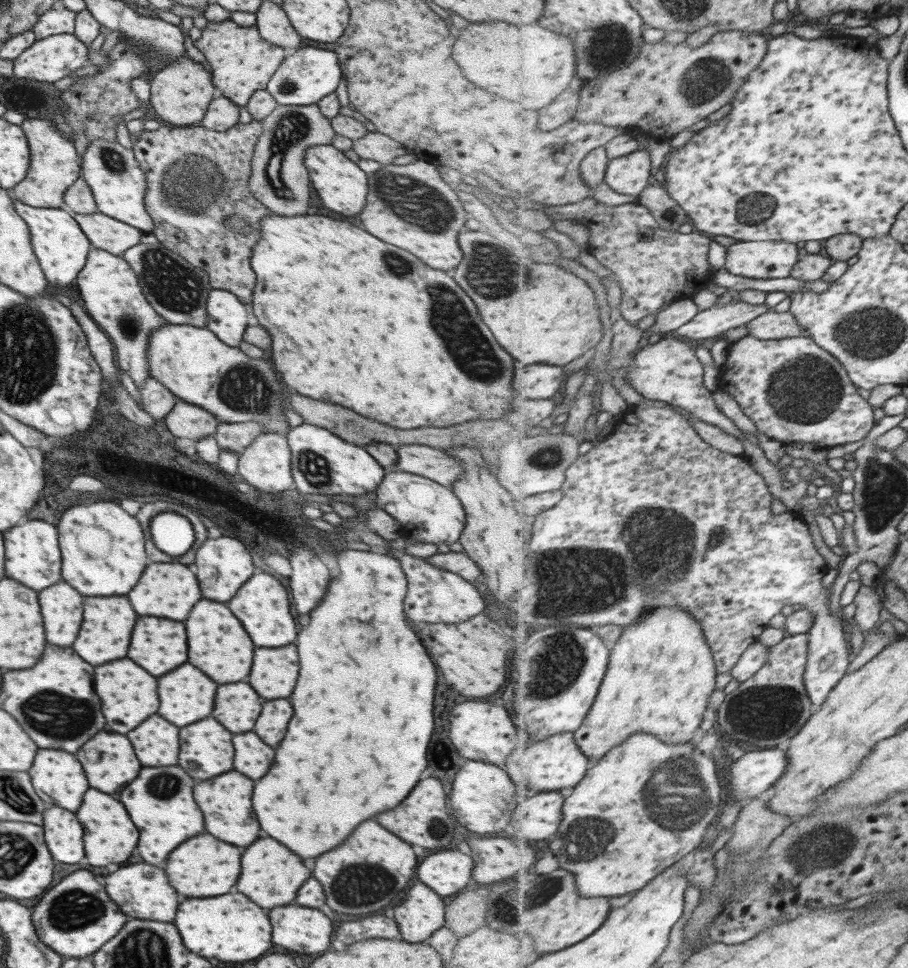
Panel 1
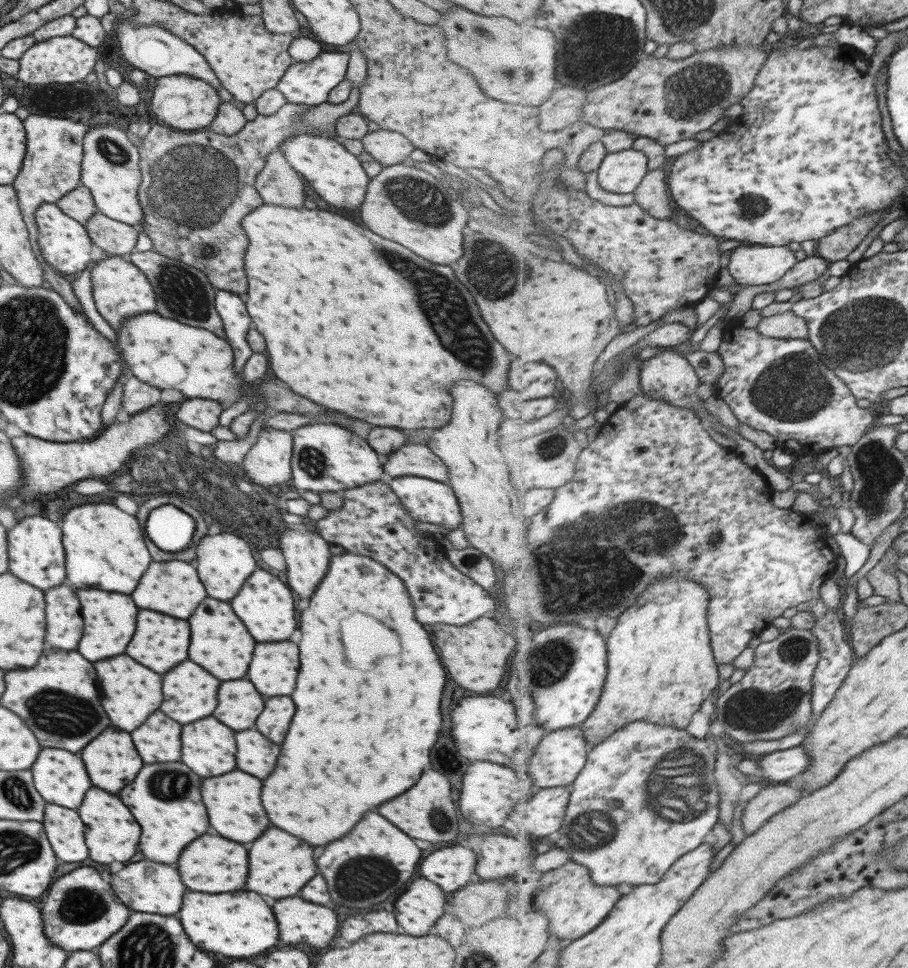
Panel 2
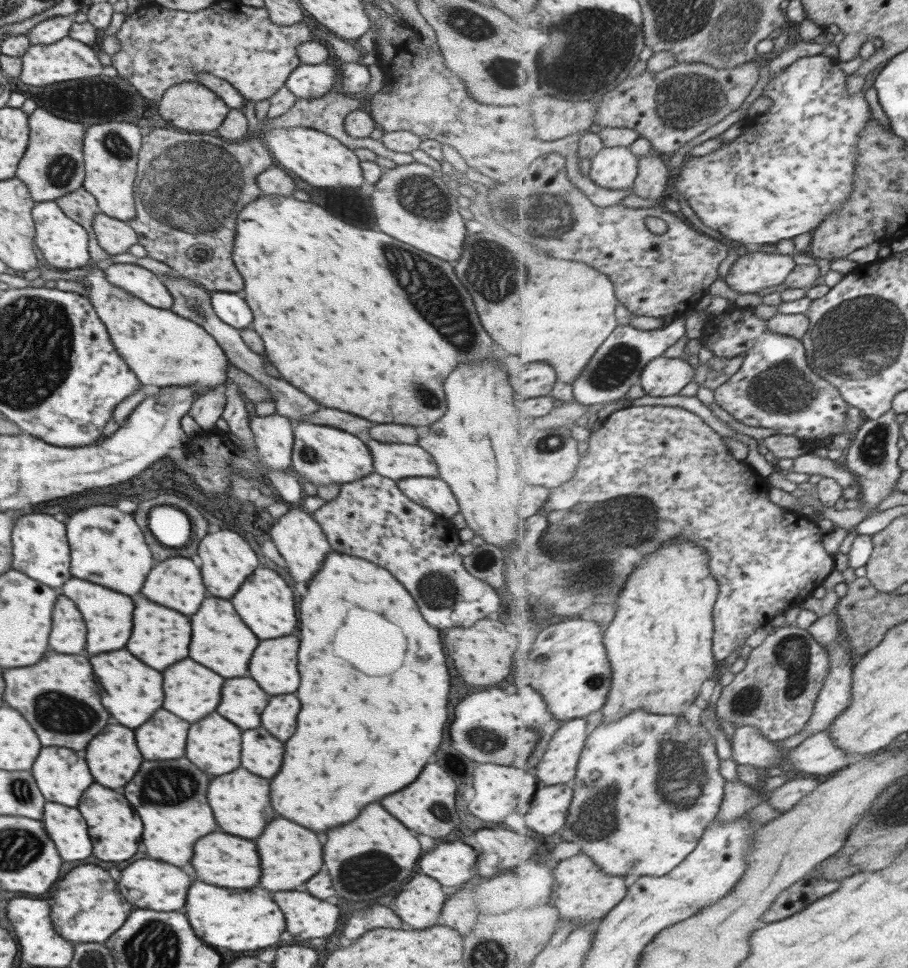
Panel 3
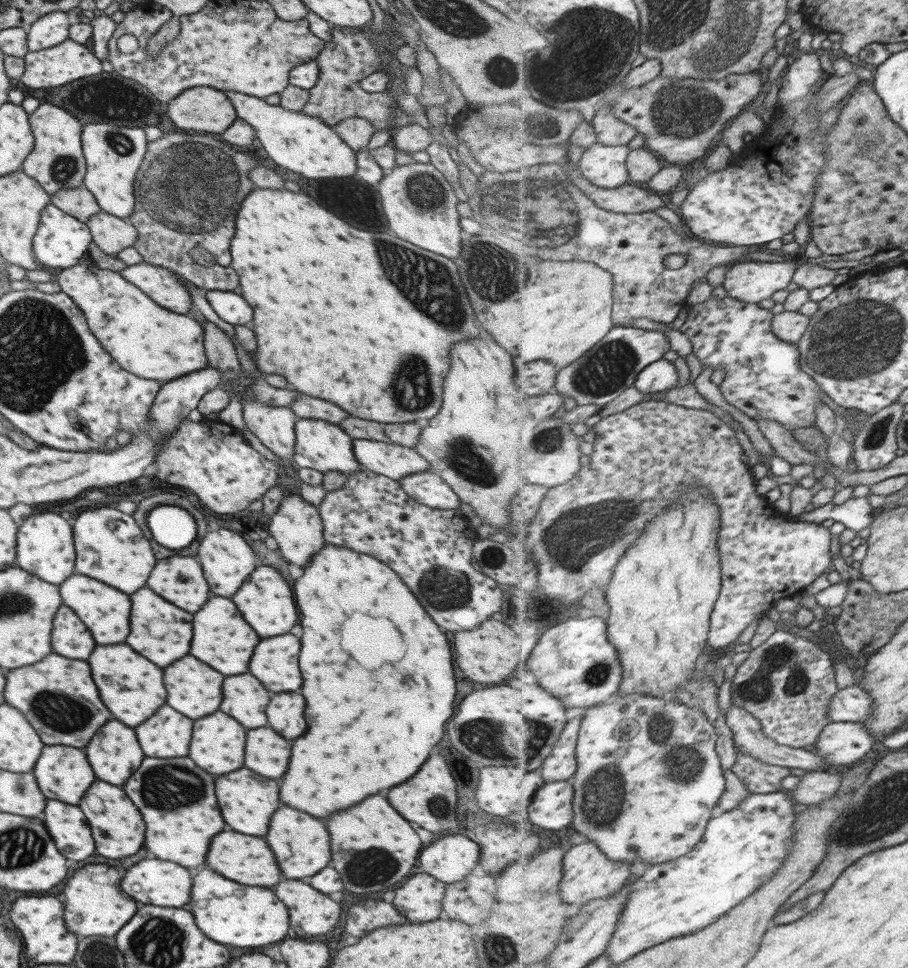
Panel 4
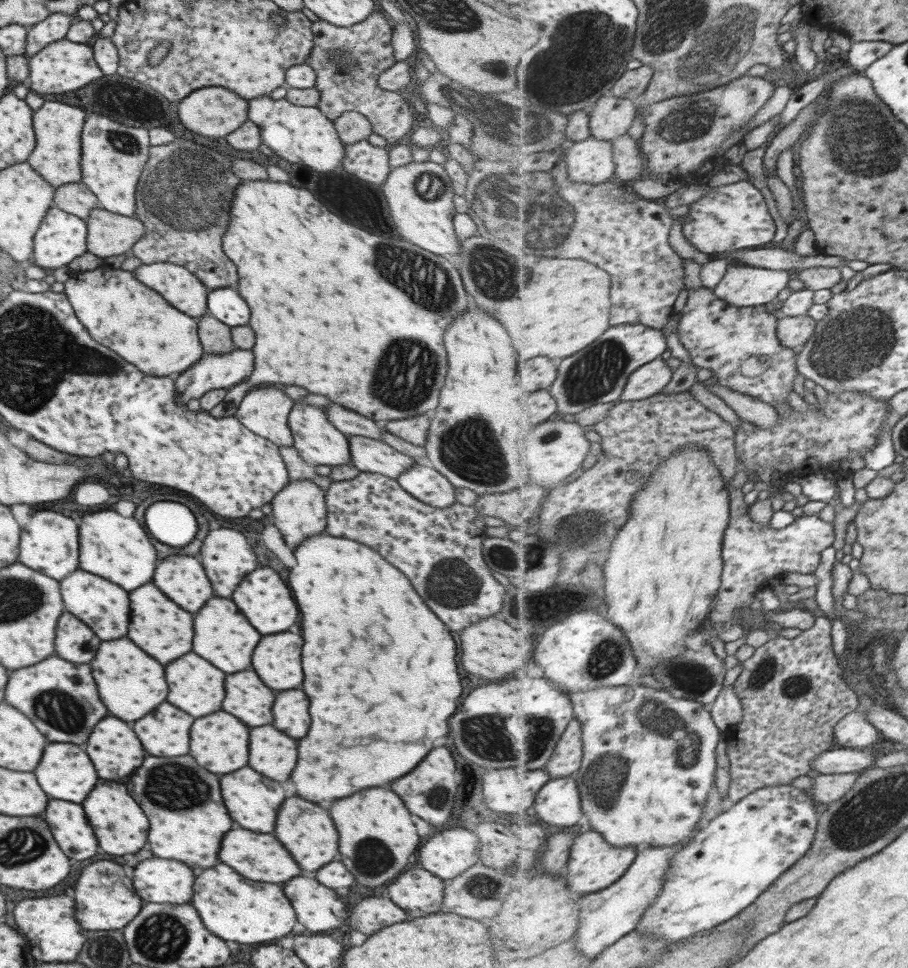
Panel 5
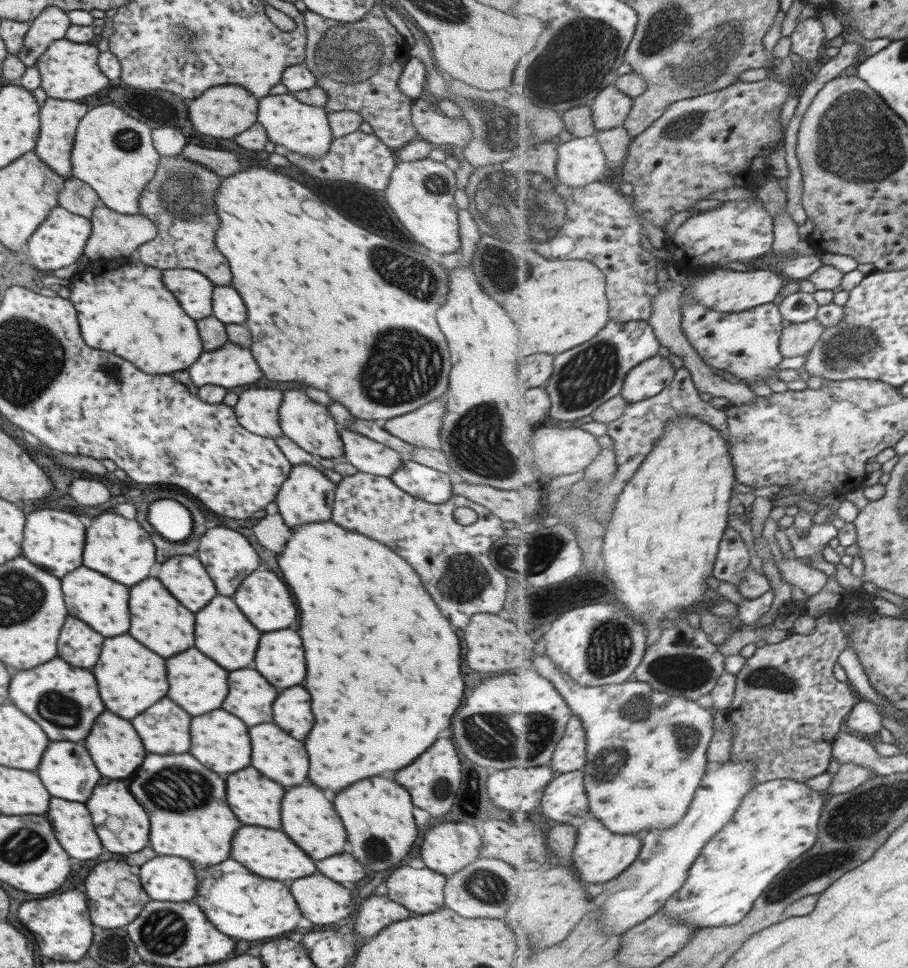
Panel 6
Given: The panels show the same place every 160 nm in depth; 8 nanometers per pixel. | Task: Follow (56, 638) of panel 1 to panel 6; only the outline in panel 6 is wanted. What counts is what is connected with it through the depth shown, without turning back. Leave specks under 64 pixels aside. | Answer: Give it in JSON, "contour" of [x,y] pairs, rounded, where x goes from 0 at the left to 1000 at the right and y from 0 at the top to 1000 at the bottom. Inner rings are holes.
{"contour":[[[74,638],[63,661],[63,679],[69,680],[78,688],[98,690],[107,684],[111,669],[111,655],[102,653],[85,638]]]}

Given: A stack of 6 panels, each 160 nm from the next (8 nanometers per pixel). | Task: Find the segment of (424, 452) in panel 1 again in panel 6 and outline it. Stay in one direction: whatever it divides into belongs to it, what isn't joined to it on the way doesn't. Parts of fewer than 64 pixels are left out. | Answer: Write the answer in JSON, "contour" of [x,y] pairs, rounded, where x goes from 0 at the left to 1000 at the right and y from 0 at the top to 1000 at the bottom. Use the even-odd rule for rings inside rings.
{"contour":[[[373,441],[377,467],[383,479],[393,487],[411,492],[427,493],[439,480],[444,471],[399,448]]]}

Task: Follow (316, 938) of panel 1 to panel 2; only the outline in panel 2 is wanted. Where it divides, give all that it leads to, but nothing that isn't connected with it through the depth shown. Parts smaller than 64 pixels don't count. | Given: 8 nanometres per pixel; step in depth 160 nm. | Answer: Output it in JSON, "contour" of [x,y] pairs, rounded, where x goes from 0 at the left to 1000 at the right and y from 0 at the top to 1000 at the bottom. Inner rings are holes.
{"contour":[[[327,926],[305,930],[301,934],[301,946],[305,950],[307,971],[314,975],[338,973],[340,977],[356,979],[371,963],[367,940]]]}

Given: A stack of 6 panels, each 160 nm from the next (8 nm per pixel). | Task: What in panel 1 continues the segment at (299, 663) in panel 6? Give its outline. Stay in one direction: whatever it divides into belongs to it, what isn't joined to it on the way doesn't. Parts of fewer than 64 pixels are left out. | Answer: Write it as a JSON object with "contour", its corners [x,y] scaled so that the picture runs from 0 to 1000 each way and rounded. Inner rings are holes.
{"contour":[[[325,667],[309,669],[281,669],[279,686],[272,705],[292,723],[316,721],[327,700],[327,676]]]}

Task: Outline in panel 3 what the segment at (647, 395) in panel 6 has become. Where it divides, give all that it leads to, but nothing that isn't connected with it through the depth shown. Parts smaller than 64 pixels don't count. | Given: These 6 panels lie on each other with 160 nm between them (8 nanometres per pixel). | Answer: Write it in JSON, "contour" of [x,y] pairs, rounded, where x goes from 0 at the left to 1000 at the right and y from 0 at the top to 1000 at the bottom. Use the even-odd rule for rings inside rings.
{"contour":[[[729,367],[709,380],[704,397],[717,409],[743,409],[765,389],[767,379],[759,374]]]}

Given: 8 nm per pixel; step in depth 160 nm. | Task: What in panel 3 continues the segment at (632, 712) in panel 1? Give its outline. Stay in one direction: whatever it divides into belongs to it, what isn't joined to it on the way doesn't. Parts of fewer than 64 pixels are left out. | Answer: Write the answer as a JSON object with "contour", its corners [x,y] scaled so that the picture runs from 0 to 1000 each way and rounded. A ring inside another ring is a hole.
{"contour":[[[757,555],[732,560],[721,572],[708,579],[695,593],[693,603],[680,620],[677,640],[666,655],[666,667],[674,684],[675,705],[671,723],[662,737],[662,746],[670,749],[689,741],[702,732],[713,732],[719,738],[747,738],[750,740],[770,717],[770,711],[786,698],[786,630],[793,618],[793,601],[782,586],[781,571]]]}

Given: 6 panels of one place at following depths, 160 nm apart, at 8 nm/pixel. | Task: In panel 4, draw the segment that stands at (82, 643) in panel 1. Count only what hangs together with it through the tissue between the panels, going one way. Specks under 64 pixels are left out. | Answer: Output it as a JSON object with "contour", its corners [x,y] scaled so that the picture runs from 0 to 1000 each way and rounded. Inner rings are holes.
{"contour":[[[78,593],[76,597],[64,603],[64,607],[69,624],[85,634],[85,638],[94,645],[94,649],[100,653],[107,665],[131,665],[138,661],[138,657],[142,655],[140,614],[133,614],[131,610],[124,610],[122,605],[116,605],[113,601],[107,601],[91,593]]]}

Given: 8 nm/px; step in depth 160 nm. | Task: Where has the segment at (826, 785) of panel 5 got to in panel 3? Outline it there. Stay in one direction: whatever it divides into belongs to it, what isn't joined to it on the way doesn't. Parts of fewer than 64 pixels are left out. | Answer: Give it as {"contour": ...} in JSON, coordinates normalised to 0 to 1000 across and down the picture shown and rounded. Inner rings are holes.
{"contour":[[[880,802],[865,808],[849,817],[845,831],[865,839],[878,833],[890,820],[898,818],[903,811],[901,805],[893,802]]]}

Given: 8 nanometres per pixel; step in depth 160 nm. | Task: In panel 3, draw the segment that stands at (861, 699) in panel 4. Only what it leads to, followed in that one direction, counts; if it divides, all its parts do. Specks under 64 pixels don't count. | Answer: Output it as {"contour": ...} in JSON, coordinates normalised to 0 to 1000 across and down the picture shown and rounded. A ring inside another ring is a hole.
{"contour":[[[919,663],[916,667],[911,667],[911,674],[914,676],[913,695],[910,699],[910,704],[907,705],[907,711],[900,722],[895,740],[890,746],[890,750],[888,750],[885,754],[882,754],[880,758],[877,758],[877,760],[867,762],[865,765],[851,767],[851,769],[856,770],[859,774],[876,774],[887,767],[887,764],[889,764],[892,760],[895,760],[904,755],[911,755],[912,752],[921,746],[922,741],[926,740],[938,728],[938,707],[942,689],[939,689],[937,678],[935,678],[935,675],[937,674],[933,674],[933,670],[928,669],[928,667],[924,666],[922,663]]]}

